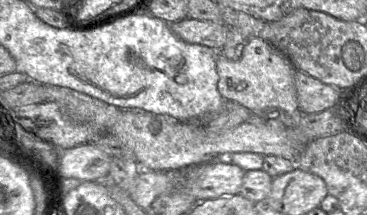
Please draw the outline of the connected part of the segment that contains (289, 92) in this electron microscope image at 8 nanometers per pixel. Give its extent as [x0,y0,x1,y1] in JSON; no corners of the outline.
[216,37,301,114]

